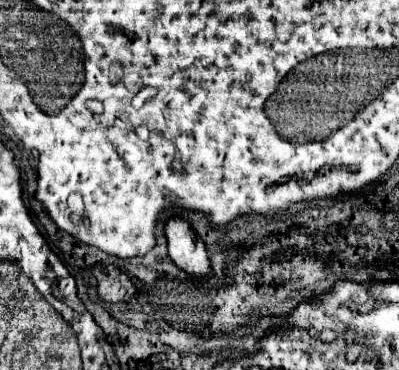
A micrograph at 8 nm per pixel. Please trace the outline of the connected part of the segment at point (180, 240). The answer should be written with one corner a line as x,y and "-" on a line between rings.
170,219
166,223
168,253
178,269
194,279
210,279
214,275
208,253
200,239
194,239
190,223
184,219

